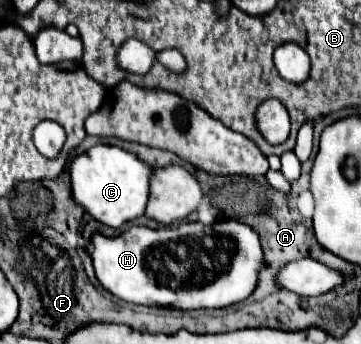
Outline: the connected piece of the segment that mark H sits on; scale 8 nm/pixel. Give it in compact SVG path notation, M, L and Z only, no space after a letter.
M217 220L211 226L181 222L157 230L131 226L117 238L95 234L93 246L91 258L101 286L125 302L143 306L227 308L255 290L257 272L265 266L257 232L237 220Z

